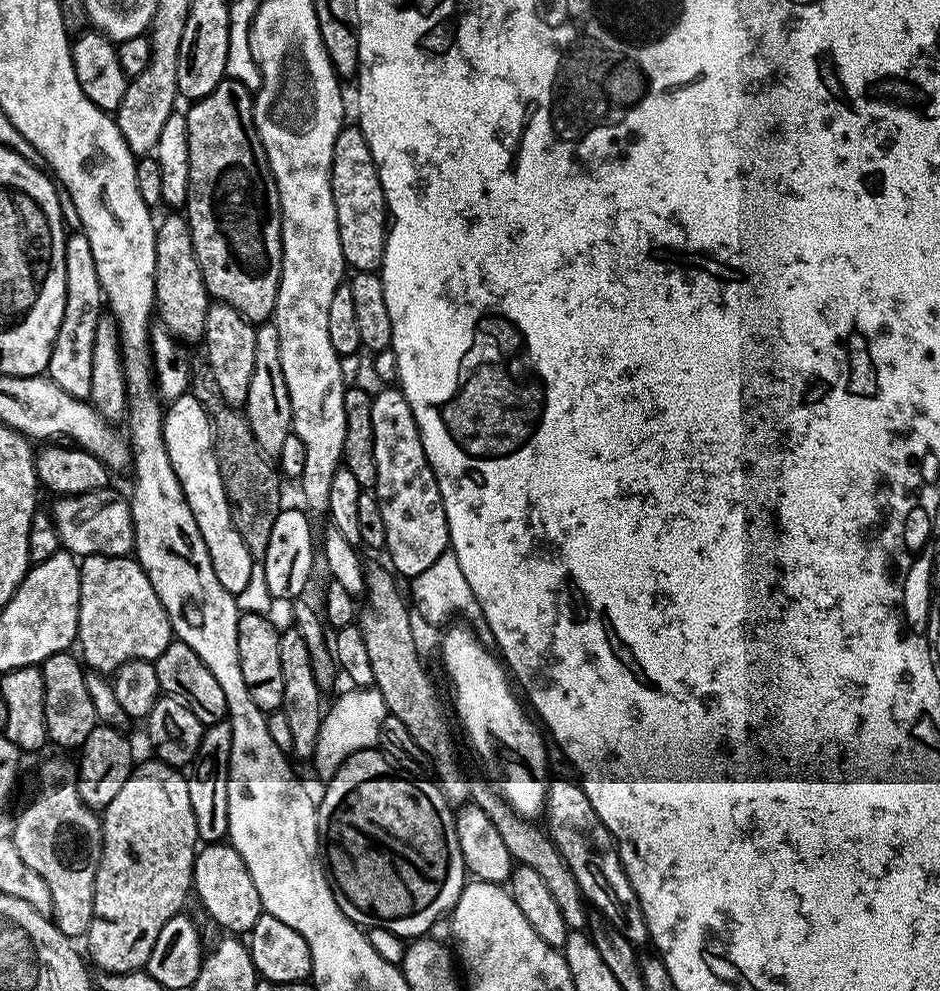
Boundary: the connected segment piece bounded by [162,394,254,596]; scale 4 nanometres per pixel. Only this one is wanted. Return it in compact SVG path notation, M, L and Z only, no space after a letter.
M195 394L174 398L164 408L162 434L166 442L166 454L170 454L170 466L174 466L174 474L178 474L182 494L186 494L194 522L198 522L202 542L206 542L206 550L210 550L210 566L214 566L214 574L218 582L222 582L222 590L226 590L231 596L242 594L242 589L250 583L250 570L254 561L250 550L246 550L246 542L242 542L242 534L234 530L234 518L230 518L224 479L218 470L218 458L214 454L209 409L198 402Z

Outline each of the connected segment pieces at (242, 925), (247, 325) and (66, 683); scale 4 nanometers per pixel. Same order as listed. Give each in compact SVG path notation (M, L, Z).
M208 842L197 851L196 864L192 867L194 896L200 899L202 907L214 923L225 928L228 934L248 934L262 915L258 890L254 886L254 878L250 878L250 870L246 870L246 862L228 842Z
M219 302L209 303L202 349L208 355L206 367L212 372L212 383L217 397L225 405L237 410L243 409L250 394L250 378L254 375L254 346L256 345L257 325L247 320L232 306Z
M71 651L54 654L39 665L39 670L44 679L48 739L60 748L79 750L86 742L86 738L90 738L90 730L96 728L98 717L94 710L94 702L90 702L90 693L86 691L85 665L72 655Z

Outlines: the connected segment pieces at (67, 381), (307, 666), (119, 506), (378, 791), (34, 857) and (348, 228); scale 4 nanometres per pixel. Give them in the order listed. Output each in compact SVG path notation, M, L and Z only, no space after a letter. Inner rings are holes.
M82 234L69 235L64 241L64 253L66 254L66 306L62 314L62 322L58 326L58 334L52 347L46 375L49 380L62 386L62 390L66 390L66 394L70 394L75 400L88 400L94 327L94 315L92 316L94 273L90 242Z
M288 626L288 629L285 627L281 631L278 651L282 662L282 702L279 711L286 714L290 725L290 734L294 741L291 755L300 760L311 761L316 754L318 734L326 711L326 700L324 704L323 698L320 697L320 684L316 681L318 673L312 664L310 650L296 627Z
M115 487L99 488L93 492L84 492L80 496L61 496L50 508L52 521L56 523L58 538L63 551L71 552L77 558L85 556L127 556L136 547L134 538L134 522L132 521L132 506L127 495L115 492Z
M379 747L364 748L361 752L355 752L353 756L348 756L342 762L342 766L333 774L331 780L327 781L324 797L319 797L316 810L316 829L320 839L320 855L324 866L324 875L328 878L328 885L334 894L334 902L355 924L367 930L369 928L385 928L401 938L420 938L436 924L439 916L447 917L455 908L458 898L462 894L466 883L466 869L462 858L462 851L459 850L458 834L455 833L456 817L453 805L448 803L439 783L431 779L421 778L416 774L409 774L400 771Z
M48 760L40 768L40 785L36 788L36 797L24 808L24 813L16 820L10 831L10 839L22 854L22 862L46 882L52 899L51 919L56 928L66 937L83 937L92 921L92 903L94 902L94 878L96 867L100 865L100 855L104 849L104 825L101 817L93 809L87 808L76 789L77 765L68 760Z
M345 126L340 129L338 138L334 138L330 186L334 194L334 210L338 214L338 238L342 242L345 265L356 272L379 273L384 267L390 217L370 146L358 126Z

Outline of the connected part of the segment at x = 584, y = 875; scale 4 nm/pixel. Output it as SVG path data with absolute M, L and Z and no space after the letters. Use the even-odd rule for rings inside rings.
M553 779L548 785L546 831L552 838L552 845L560 851L566 866L570 866L587 903L595 911L597 908L604 915L601 917L619 930L633 946L647 945L648 927L634 886L620 861L620 849L616 846L616 840L602 818L598 818L594 806L590 806L590 798L586 798L583 787L575 779L572 780Z

